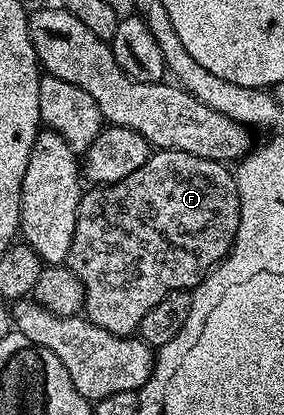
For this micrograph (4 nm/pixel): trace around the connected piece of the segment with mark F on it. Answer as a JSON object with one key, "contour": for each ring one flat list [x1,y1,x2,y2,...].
{"contour":[[157,150,150,153,149,159,139,168,135,168,135,172,131,172,131,176,127,176,110,186,94,185,92,188,86,189,81,195,77,223,75,224,75,236,71,240,67,259,69,269,73,270,75,276,79,276,79,280,85,285,84,317,99,324,99,328,107,328,107,332,112,334,136,335,137,325,143,320,143,316,147,316,147,312,151,312,151,308,155,308,155,304,159,304,159,300,163,300,163,296,167,296,170,290,189,290,198,286,202,278,217,263,227,257,236,238,239,222,240,194,237,191,237,179,234,171,226,163,207,160,203,156,191,156,191,152,183,152,182,150]]}

